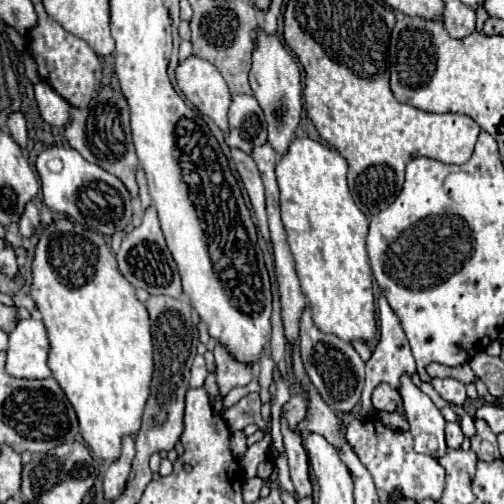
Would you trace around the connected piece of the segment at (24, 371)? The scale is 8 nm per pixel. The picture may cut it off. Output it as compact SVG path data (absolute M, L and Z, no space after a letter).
M32 317L18 321L18 325L10 333L10 341L8 341L6 371L12 377L20 377L20 379L46 379L52 375L46 365L46 359L48 359L48 337L46 337L44 323L38 319L32 319Z

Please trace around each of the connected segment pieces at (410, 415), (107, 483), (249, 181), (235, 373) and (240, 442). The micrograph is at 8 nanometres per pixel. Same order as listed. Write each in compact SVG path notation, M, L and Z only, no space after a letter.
M404 373L400 379L400 397L402 397L402 409L404 417L410 423L410 433L414 435L414 451L426 453L432 457L442 457L446 451L444 441L444 417L440 409L432 403L428 395L424 395L412 379Z
M124 437L122 455L116 461L112 461L104 471L104 495L106 495L106 499L116 499L124 491L134 453L136 453L134 439Z
M232 149L230 151L232 155L232 161L234 161L234 167L248 191L248 197L250 197L250 203L252 203L252 209L256 213L256 219L258 219L258 227L264 235L266 241L270 241L270 233L268 233L268 219L266 219L266 209L264 209L264 185L262 185L262 179L260 179L260 173L256 169L256 163L252 161L252 157L240 149Z
M216 345L214 357L216 357L216 381L222 395L226 395L234 387L244 387L252 381L252 369L248 365L238 363L222 345Z
M234 431L234 433L232 433L232 445L230 445L230 449L232 449L232 453L234 453L236 459L242 459L242 455L244 455L246 449L248 449L246 435L244 435L242 431Z

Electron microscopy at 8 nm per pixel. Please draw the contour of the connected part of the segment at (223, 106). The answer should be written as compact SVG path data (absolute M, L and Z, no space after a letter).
M190 55L188 59L180 61L178 67L176 67L176 83L180 87L180 91L186 95L186 99L206 117L210 117L212 121L222 131L228 131L228 119L226 119L226 113L228 113L228 107L230 107L230 91L226 87L226 81L224 77L216 71L216 67L200 57L194 57Z

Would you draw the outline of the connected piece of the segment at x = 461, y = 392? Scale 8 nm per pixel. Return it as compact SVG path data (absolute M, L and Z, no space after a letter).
M434 377L432 385L446 401L452 401L456 405L462 405L466 401L464 383L458 381L458 379L438 379L438 377Z

